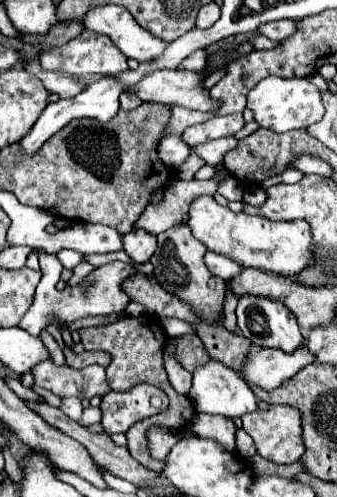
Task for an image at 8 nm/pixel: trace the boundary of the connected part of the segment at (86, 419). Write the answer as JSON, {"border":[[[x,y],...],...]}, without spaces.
{"border":[[[87,407],[83,411],[83,417],[79,419],[79,425],[83,427],[89,427],[89,425],[95,425],[101,421],[101,409],[95,409],[95,407]]]}

